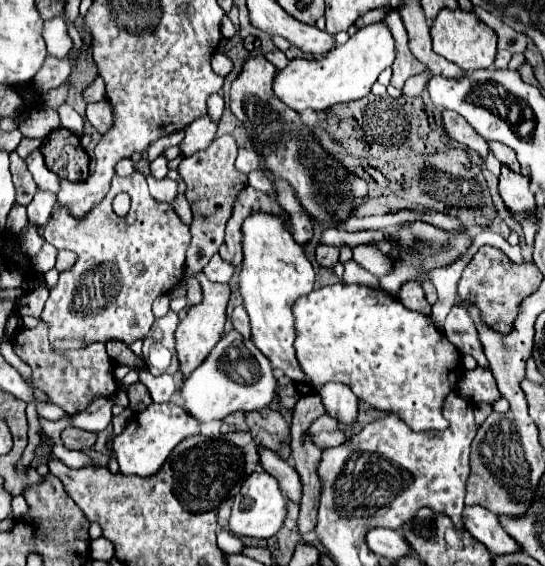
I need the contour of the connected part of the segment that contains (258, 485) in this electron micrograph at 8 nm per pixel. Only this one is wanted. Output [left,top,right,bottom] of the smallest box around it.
[229,472,287,540]

